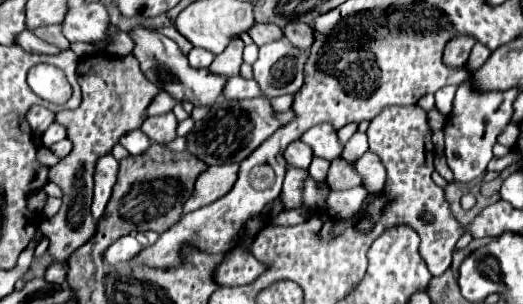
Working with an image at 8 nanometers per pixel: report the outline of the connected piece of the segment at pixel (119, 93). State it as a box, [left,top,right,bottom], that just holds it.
[41,54,159,264]

